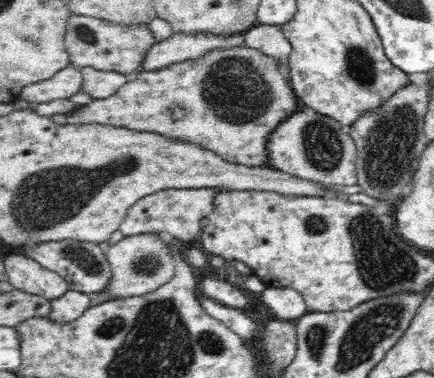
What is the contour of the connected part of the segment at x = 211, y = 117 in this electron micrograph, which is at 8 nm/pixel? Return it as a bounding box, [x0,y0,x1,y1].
[66,47,306,167]

